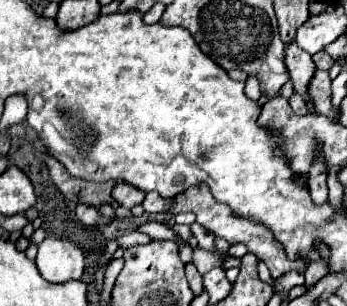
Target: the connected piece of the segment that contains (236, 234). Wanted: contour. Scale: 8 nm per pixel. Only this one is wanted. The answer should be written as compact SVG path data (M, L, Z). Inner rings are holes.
M203 186L203 188L189 188L187 192L179 194L179 196L175 198L175 204L169 208L169 212L171 212L173 216L179 214L179 212L193 212L193 214L197 216L197 222L199 222L201 226L205 226L209 232L213 232L215 236L225 238L229 244L245 244L251 254L255 254L261 262L267 264L273 280L279 278L279 276L283 276L283 274L289 272L289 270L299 270L299 272L305 270L305 262L301 262L301 260L289 262L289 260L287 260L285 250L281 248L281 244L273 238L273 234L271 234L265 226L261 226L261 224L257 224L257 222L253 222L253 220L247 220L247 218L237 218L235 214L231 214L231 208L229 208L227 204L215 202L213 196L211 196L211 192L209 192L209 188L205 188L205 186Z

